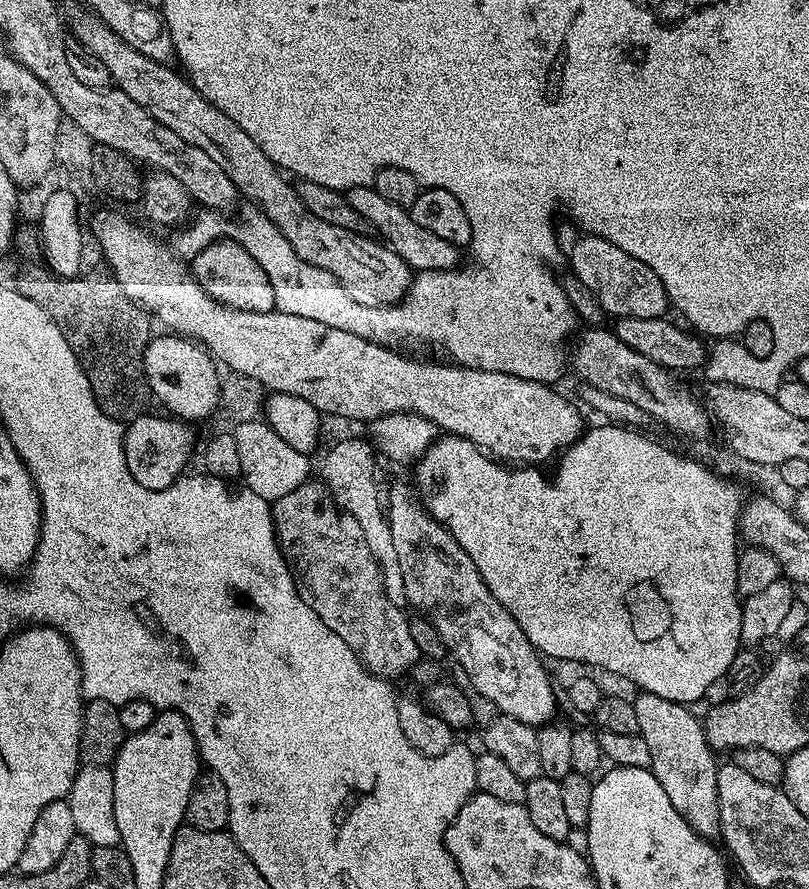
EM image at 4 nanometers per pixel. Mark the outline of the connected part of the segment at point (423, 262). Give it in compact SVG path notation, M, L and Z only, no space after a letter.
M375 187L349 188L346 195L350 206L354 206L354 210L358 210L358 214L362 214L362 218L366 218L366 222L370 222L375 235L388 247L393 248L408 263L409 268L417 273L447 272L459 265L456 263L462 256L461 249L430 234L430 230L425 230L423 226L418 226L418 222L414 222L409 209L389 202L387 198L382 198L382 194L378 194Z

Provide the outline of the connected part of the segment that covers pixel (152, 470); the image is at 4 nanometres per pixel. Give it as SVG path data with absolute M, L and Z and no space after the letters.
M137 416L127 425L124 433L124 457L128 463L128 472L147 488L171 486L180 479L192 456L192 432L188 429L191 427L179 418L164 416Z

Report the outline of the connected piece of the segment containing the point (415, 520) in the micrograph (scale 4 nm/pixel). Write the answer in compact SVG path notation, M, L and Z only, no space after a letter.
M405 482L401 488L393 489L393 526L389 528L389 538L397 551L400 560L404 599L417 608L421 617L431 620L442 634L449 649L456 652L456 660L464 667L468 680L473 684L475 695L485 696L494 702L497 713L518 718L518 722L526 722L533 726L543 726L553 719L556 712L556 692L552 689L552 680L544 669L536 647L526 638L522 626L490 594L486 582L482 582L482 574L478 574L478 566L474 566L474 558L462 550L460 543L449 534L443 524L439 524L418 499L418 492L411 483Z

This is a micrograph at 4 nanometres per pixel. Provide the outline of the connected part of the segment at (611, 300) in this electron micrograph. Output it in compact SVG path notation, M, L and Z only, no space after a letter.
M594 235L582 238L576 241L570 264L571 275L576 276L594 294L609 317L661 318L667 313L664 311L670 308L668 291L662 286L662 278L658 278L658 274L646 266L645 260L626 254L626 250L614 246L614 242Z

